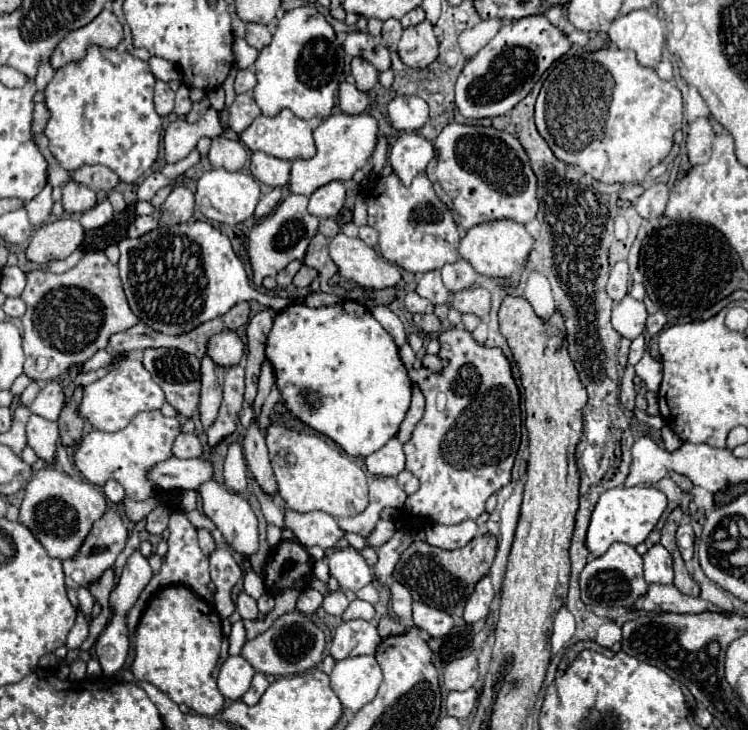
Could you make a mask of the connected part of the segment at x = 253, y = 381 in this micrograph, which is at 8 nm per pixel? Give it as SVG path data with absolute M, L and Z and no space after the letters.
M273 309L259 311L247 325L247 361L245 361L245 401L253 403L257 395L257 379L261 363L265 361L265 341L275 319Z

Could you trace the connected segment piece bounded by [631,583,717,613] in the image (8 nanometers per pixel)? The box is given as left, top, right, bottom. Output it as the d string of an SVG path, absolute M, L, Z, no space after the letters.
M651 583L647 593L641 595L631 609L639 611L669 611L669 613L703 613L705 609L717 609L713 603L699 597L683 595L675 585L657 585Z

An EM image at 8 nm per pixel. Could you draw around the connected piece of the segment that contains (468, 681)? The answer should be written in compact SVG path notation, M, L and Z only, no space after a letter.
M471 653L471 655L465 655L465 657L453 659L445 667L443 677L445 677L445 687L449 691L465 691L465 689L473 687L477 677L479 677L477 657Z

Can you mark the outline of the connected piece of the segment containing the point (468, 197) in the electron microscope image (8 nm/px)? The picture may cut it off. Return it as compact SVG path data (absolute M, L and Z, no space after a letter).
M449 123L433 141L433 147L435 159L427 165L427 177L459 227L467 231L499 219L527 225L537 217L537 177L517 137L493 127Z

